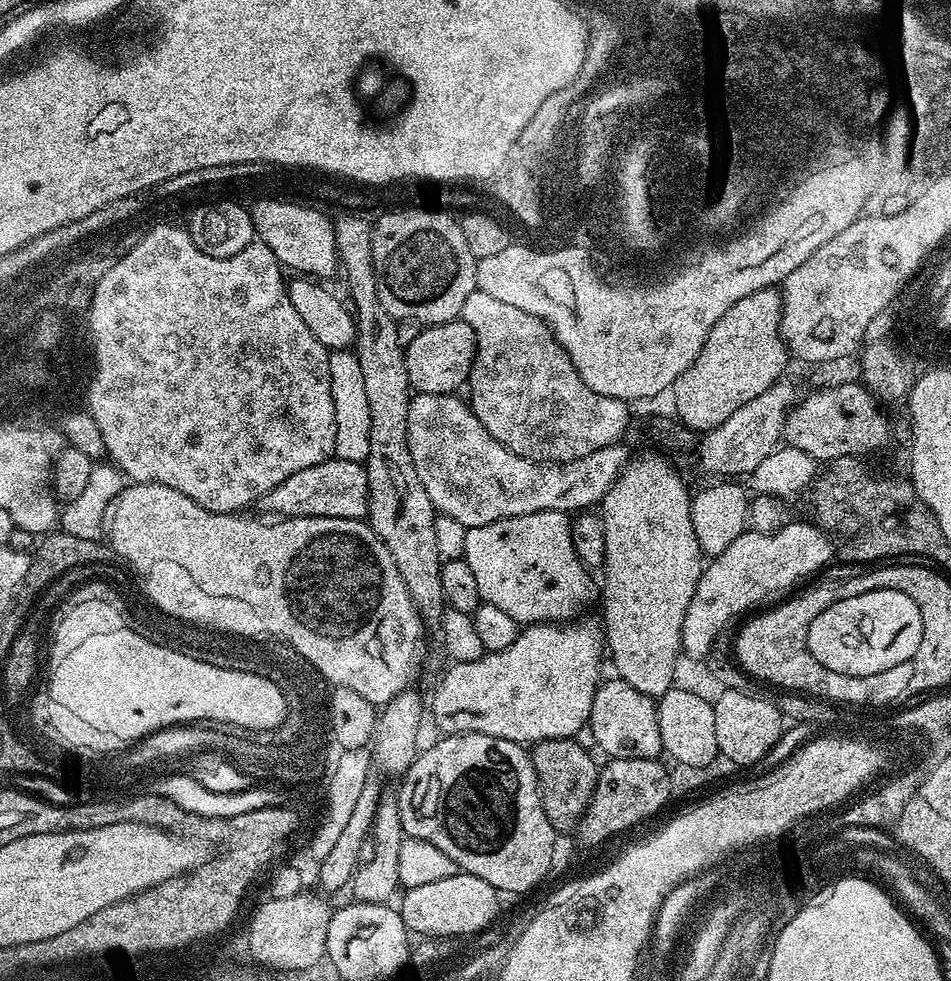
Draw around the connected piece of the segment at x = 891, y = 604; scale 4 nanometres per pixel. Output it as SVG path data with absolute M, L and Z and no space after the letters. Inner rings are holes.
M880 589L874 590L870 594L858 594L858 598L842 598L842 602L834 602L834 606L826 606L826 610L818 614L818 616L814 618L814 622L810 623L808 650L822 666L826 666L829 670L836 670L838 674L866 675L881 673L882 670L888 670L890 666L911 661L913 657L915 657L921 642L922 614L918 614L918 606L914 606L914 599L907 597L906 594L902 594L898 590Z

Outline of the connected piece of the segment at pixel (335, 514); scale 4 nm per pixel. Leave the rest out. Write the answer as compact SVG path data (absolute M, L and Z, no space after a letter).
M329 458L318 462L318 466L306 466L306 470L290 474L290 478L274 486L274 490L266 490L266 494L256 500L254 508L264 518L313 516L364 520L368 515L368 483L364 465L359 460Z

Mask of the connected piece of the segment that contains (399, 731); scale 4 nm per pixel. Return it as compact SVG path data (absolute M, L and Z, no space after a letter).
M413 690L400 692L389 704L383 705L376 721L376 734L370 741L371 765L375 770L375 776L370 776L365 782L365 786L360 793L360 797L350 815L350 819L343 829L338 842L335 843L328 856L319 861L318 878L321 886L328 892L334 892L349 885L352 876L359 865L360 852L365 851L367 842L371 837L372 826L374 824L377 808L380 804L384 789L376 779L384 776L401 779L408 772L410 766L416 760L420 752L420 719L426 716L426 704L420 701L420 696Z

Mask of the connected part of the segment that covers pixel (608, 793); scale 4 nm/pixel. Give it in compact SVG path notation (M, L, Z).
M612 758L608 765L599 769L596 789L590 798L588 808L580 817L578 833L588 844L600 844L611 838L615 832L624 832L643 820L648 820L664 803L670 800L669 769L660 765L659 759Z

